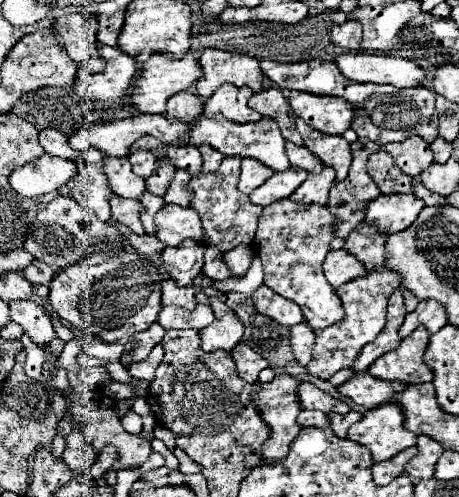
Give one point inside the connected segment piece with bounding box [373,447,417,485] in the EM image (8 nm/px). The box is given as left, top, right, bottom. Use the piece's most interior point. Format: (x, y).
(384, 471)

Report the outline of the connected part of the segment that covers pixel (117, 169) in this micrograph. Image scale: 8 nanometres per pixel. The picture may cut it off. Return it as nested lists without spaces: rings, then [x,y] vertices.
[[[105,157],[105,173],[109,177],[109,187],[119,197],[139,199],[145,193],[145,179],[135,175],[127,157]]]

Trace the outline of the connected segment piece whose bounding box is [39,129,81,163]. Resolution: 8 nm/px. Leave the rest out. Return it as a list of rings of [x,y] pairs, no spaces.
[[[43,129],[39,133],[39,143],[43,145],[45,153],[51,153],[55,157],[61,157],[61,159],[69,159],[69,161],[79,161],[81,157],[81,151],[75,151],[71,145],[69,145],[69,139],[57,131],[57,129]]]

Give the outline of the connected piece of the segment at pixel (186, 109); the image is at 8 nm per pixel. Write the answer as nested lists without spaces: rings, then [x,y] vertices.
[[[181,91],[167,101],[169,119],[193,119],[203,113],[203,99],[191,91]]]

